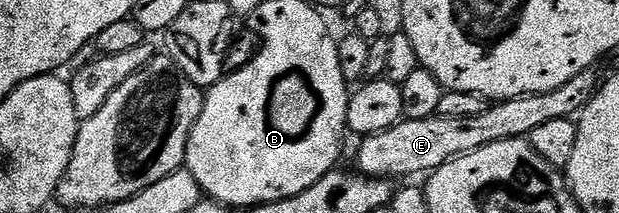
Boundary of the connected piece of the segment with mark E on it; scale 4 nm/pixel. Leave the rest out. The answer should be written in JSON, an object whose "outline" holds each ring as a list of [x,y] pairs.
{"outline":[[[590,69],[579,73],[567,85],[563,85],[554,91],[539,93],[538,95],[524,95],[514,99],[502,99],[486,106],[483,113],[478,115],[433,115],[429,119],[407,119],[402,118],[391,129],[387,129],[378,135],[367,135],[360,140],[361,148],[357,151],[356,170],[362,175],[368,175],[375,179],[388,179],[398,181],[404,175],[421,175],[438,171],[444,163],[449,163],[453,159],[463,157],[467,153],[475,153],[475,149],[483,149],[495,141],[507,141],[508,139],[525,139],[539,125],[546,124],[547,121],[559,121],[576,116],[584,108],[585,104],[592,99],[593,94],[599,86],[598,72]]]}

